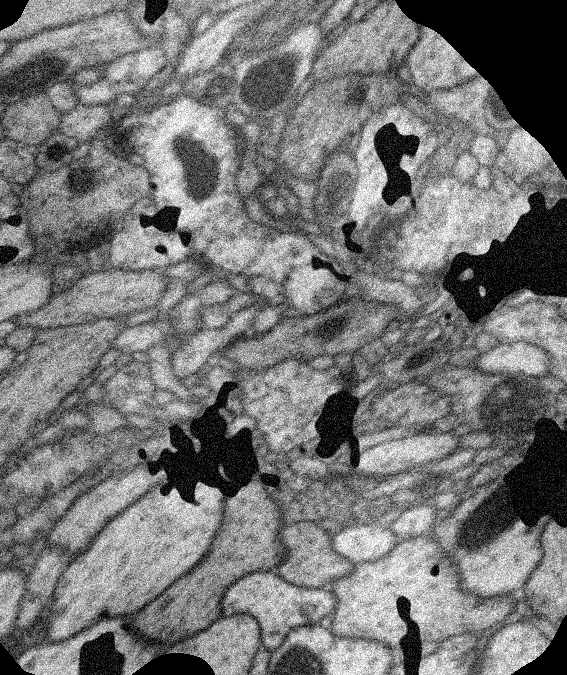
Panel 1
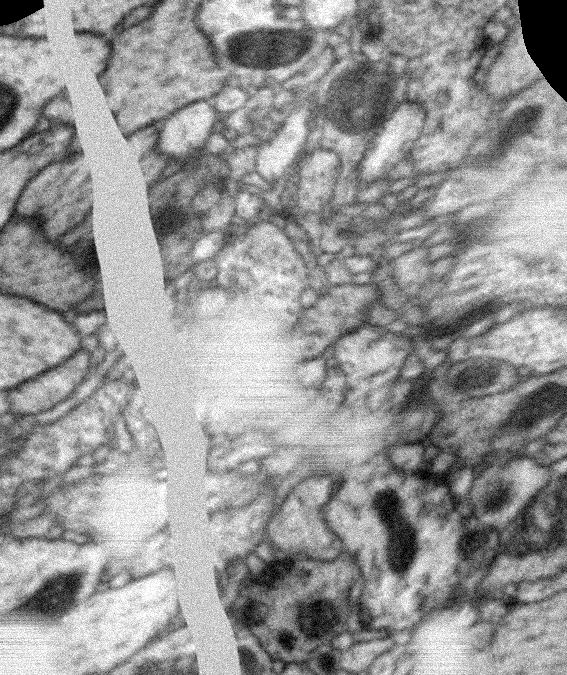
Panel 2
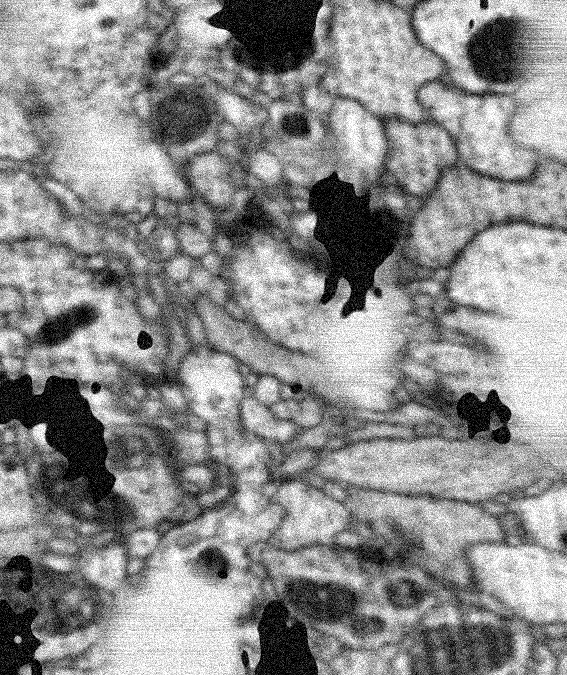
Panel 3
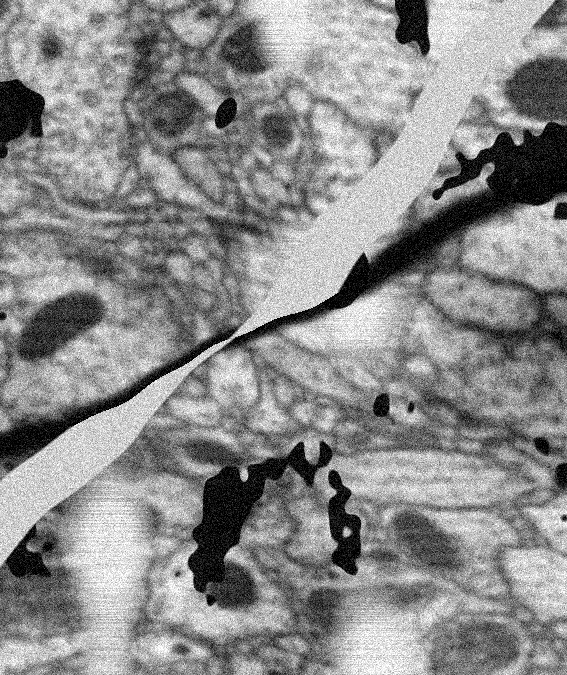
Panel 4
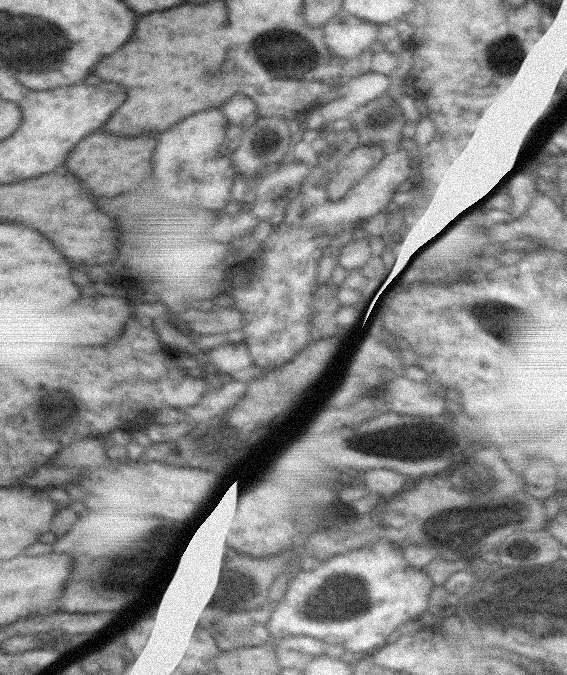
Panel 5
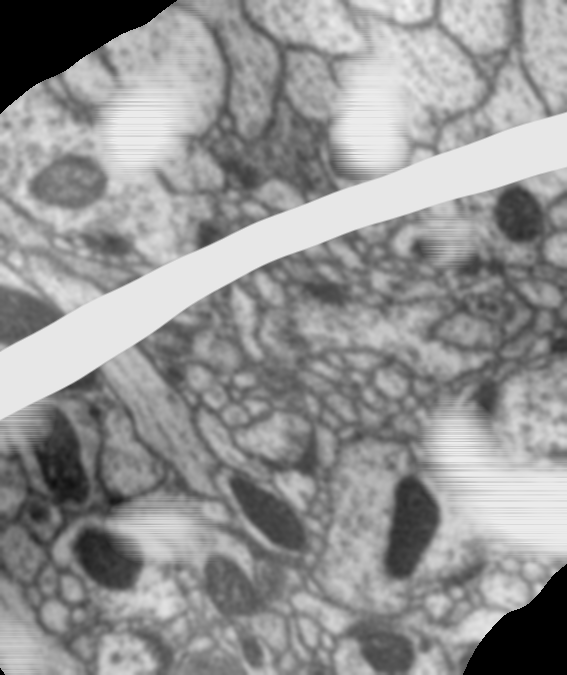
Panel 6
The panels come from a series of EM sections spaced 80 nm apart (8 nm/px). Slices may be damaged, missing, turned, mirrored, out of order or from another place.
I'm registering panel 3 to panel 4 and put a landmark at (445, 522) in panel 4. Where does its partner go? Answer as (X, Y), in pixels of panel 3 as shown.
(428, 517)

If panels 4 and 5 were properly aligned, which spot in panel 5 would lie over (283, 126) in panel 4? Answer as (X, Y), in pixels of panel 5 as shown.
(260, 128)

